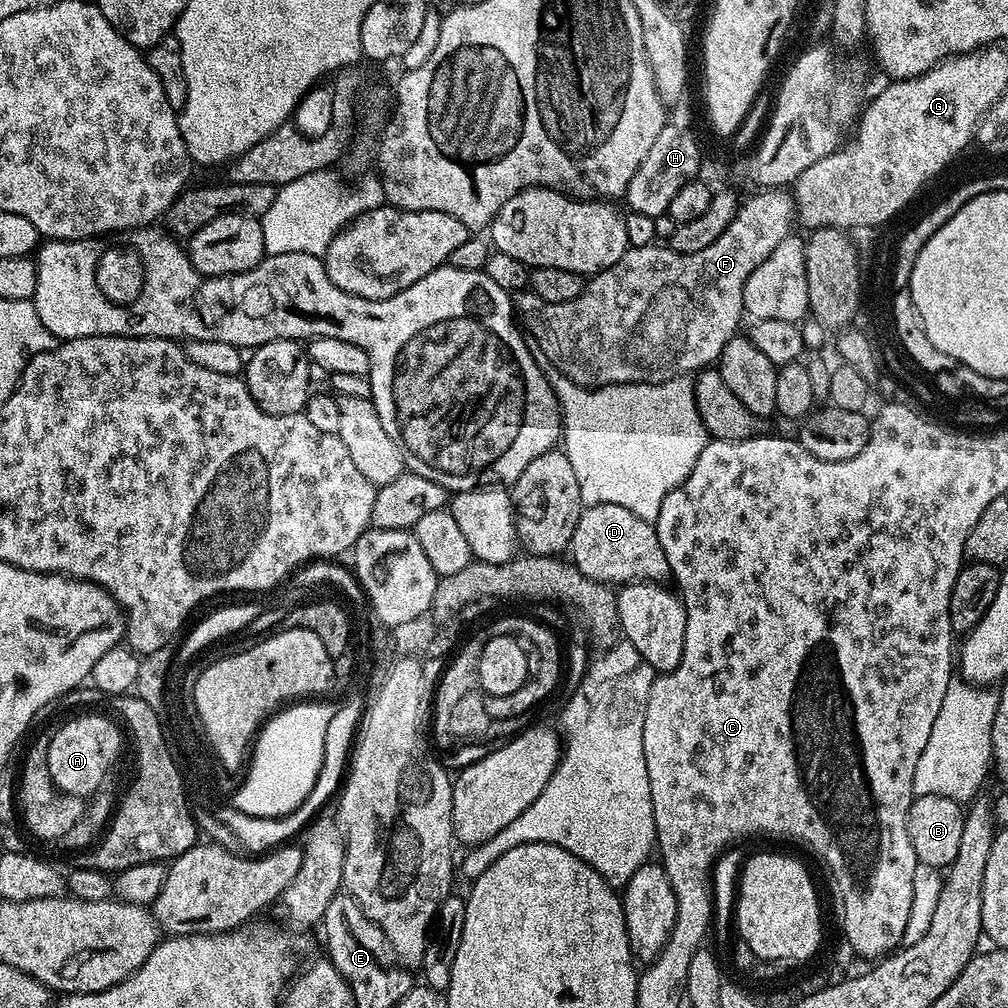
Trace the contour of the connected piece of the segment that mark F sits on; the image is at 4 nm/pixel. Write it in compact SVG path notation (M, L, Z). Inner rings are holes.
M760 190L737 207L736 216L706 250L678 254L659 243L627 248L614 266L595 273L578 298L570 302L542 302L531 290L515 293L514 312L535 347L557 368L561 376L584 388L605 388L611 384L664 384L676 376L695 374L720 359L723 348L737 335L736 327L744 311L746 278L766 258L770 250L793 231L796 202L784 190Z

